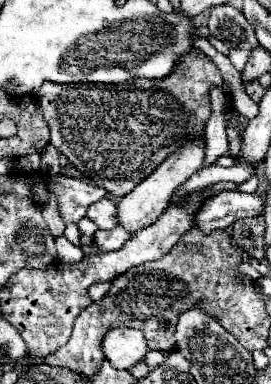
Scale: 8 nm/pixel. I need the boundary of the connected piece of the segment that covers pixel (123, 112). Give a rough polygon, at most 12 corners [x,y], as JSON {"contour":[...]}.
{"contour":[[194,48],[162,80],[54,84],[38,104],[86,178],[126,196],[202,138],[210,90]]}

